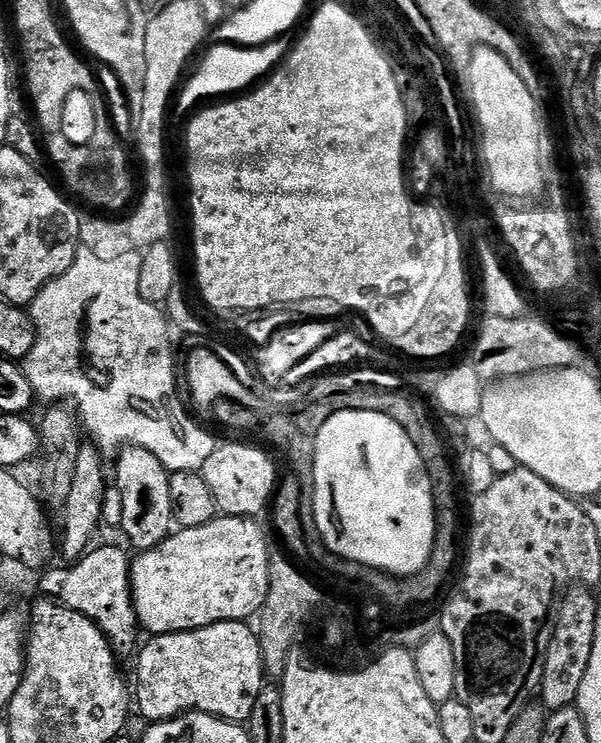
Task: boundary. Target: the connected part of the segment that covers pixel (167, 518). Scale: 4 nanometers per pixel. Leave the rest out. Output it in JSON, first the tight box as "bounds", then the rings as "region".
{"bounds":[114,446,174,553],"region":[[[131,446],[119,453],[120,465],[116,468],[114,490],[122,502],[122,518],[119,527],[124,528],[137,553],[156,548],[174,532],[172,499],[170,498],[170,473],[166,465],[158,462],[150,450]]]}

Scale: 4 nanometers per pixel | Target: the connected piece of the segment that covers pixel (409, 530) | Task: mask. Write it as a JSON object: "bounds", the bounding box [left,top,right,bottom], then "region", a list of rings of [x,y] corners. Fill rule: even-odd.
{"bounds":[314,410,436,578],"region":[[[342,410],[334,415],[318,430],[316,453],[314,454],[314,518],[318,522],[320,536],[324,544],[334,555],[342,557],[350,564],[360,564],[363,568],[373,568],[375,572],[387,574],[393,578],[416,576],[425,566],[436,541],[436,507],[432,497],[432,480],[428,477],[426,466],[416,449],[416,441],[400,425],[397,417],[387,412],[363,412],[362,410]]]}

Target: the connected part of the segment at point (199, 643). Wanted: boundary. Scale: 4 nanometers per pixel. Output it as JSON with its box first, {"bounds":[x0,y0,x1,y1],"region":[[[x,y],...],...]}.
{"bounds":[134,620,266,722],"region":[[[231,620],[230,622],[218,622],[205,628],[195,628],[189,632],[171,632],[161,636],[152,636],[149,644],[139,649],[136,660],[136,684],[134,680],[134,704],[148,722],[159,722],[162,720],[173,720],[175,716],[182,716],[186,712],[205,712],[211,716],[218,716],[222,720],[233,722],[247,721],[248,716],[254,710],[254,702],[258,702],[258,694],[266,686],[266,673],[264,670],[264,659],[260,649],[260,637],[254,631],[251,623],[242,620]]]}

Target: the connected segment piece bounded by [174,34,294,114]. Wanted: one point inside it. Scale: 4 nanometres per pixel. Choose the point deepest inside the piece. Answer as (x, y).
(230, 68)

